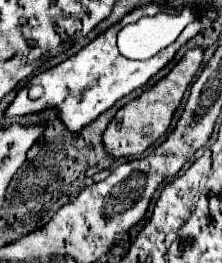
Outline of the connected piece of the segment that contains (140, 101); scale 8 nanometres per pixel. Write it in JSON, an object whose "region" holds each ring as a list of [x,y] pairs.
{"region":[[[189,49],[183,59],[163,77],[159,79],[151,89],[147,89],[141,97],[129,101],[127,105],[123,105],[115,119],[109,123],[109,127],[103,131],[103,147],[105,151],[113,157],[113,159],[121,159],[121,157],[139,157],[143,155],[167,129],[169,123],[173,119],[173,113],[177,109],[177,105],[183,99],[183,93],[187,89],[187,85],[191,83],[191,79],[195,77],[195,73],[199,71],[203,59],[203,49]]]}

